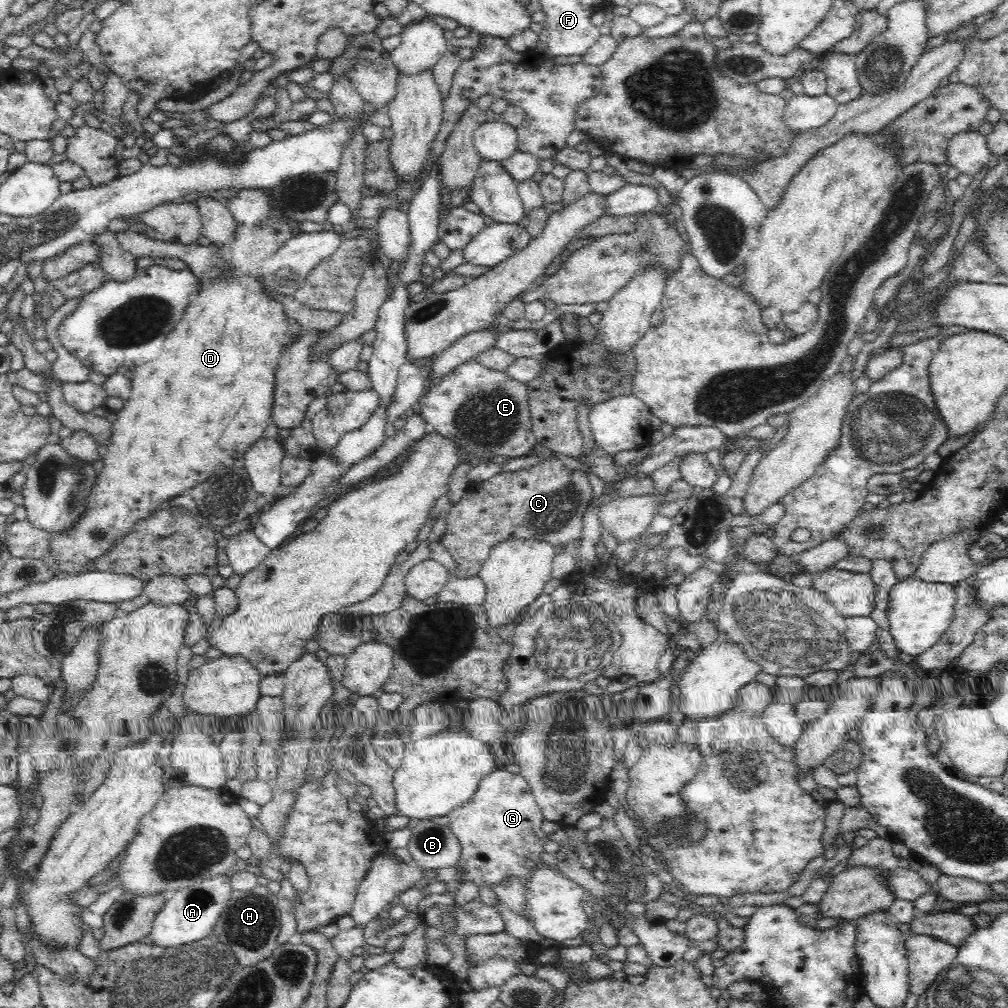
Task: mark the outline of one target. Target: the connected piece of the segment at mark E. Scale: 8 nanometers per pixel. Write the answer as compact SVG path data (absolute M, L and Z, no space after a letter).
M470 360L461 364L442 382L432 385L420 402L420 415L433 430L448 438L455 438L456 443L464 448L465 454L474 452L483 461L507 460L524 456L532 449L536 439L531 431L530 408L527 403L527 388L522 382L510 378L505 371L496 371Z

